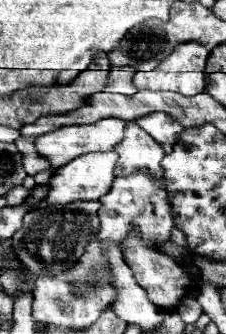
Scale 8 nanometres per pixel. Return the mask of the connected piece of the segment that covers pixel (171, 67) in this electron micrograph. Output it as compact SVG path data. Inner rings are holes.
M201 43L177 45L153 71L135 75L137 89L165 89L181 95L197 95L205 85L205 61L209 51Z

